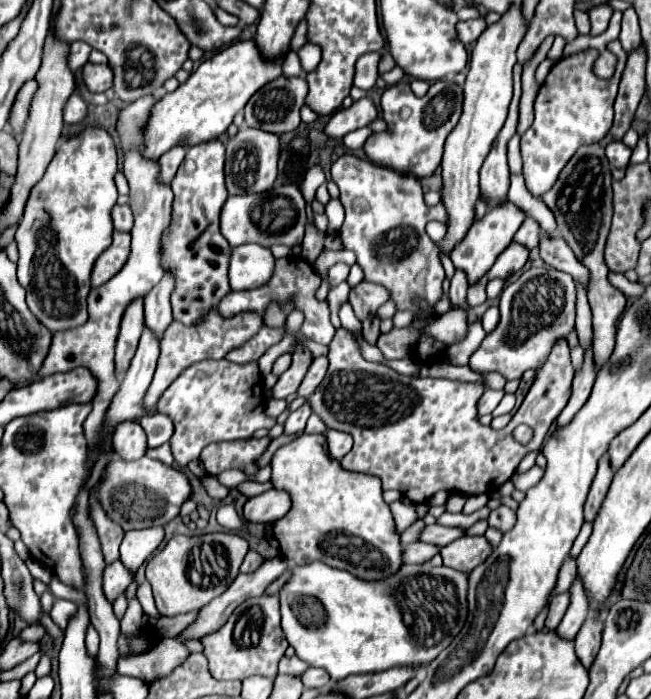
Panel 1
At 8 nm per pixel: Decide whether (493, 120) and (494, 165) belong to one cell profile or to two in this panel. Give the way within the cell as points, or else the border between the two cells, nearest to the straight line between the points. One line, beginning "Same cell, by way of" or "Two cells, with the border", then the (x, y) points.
Two cells, with the border (480, 195), (480, 169), (486, 155), (489, 153), (490, 147), (493, 145), (494, 139), (505, 123), (514, 87)

